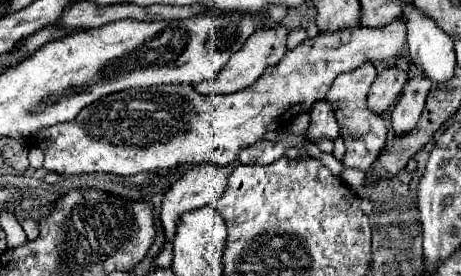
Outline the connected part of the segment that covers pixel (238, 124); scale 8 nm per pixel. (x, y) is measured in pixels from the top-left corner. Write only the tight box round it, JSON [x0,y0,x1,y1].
[32,26,406,176]

